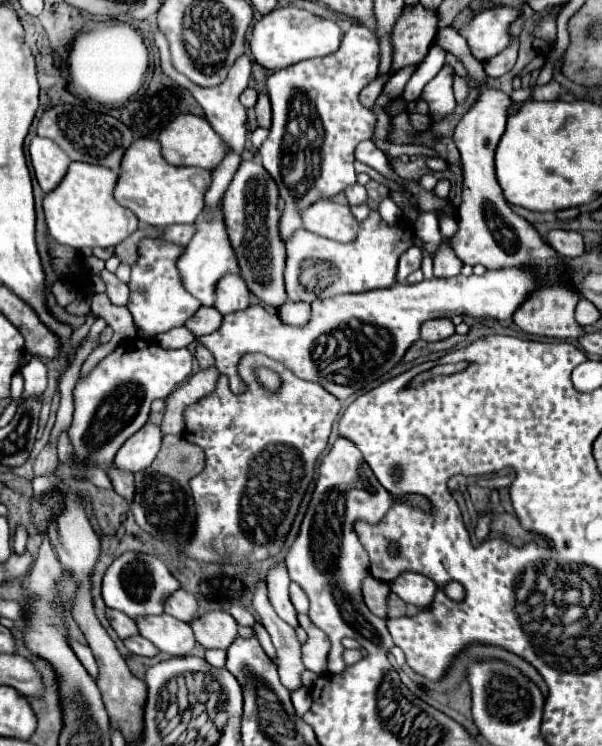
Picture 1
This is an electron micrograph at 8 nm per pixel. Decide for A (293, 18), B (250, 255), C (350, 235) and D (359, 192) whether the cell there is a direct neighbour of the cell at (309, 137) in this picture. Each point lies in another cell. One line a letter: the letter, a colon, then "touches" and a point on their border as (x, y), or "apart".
A: touches (306, 59)
B: touches (272, 178)
C: touches (311, 205)
D: touches (349, 185)

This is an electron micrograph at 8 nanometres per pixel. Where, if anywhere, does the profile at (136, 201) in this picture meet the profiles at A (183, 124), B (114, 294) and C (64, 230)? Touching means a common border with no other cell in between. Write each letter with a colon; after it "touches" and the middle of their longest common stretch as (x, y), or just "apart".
A: touches (179, 165)
B: apart
C: touches (124, 205)

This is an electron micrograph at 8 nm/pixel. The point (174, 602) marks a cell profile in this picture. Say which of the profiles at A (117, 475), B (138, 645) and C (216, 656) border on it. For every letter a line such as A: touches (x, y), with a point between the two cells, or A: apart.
A: apart
B: apart
C: apart

